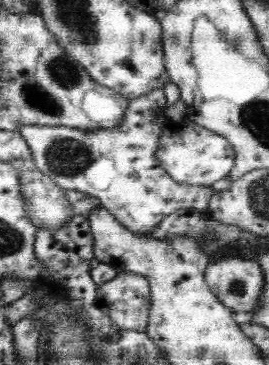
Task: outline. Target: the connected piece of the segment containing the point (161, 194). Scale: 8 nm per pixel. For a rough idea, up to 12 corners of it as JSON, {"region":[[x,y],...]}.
{"region":[[163,89],[112,129],[25,127],[36,169],[140,236],[207,209],[156,151]]}

